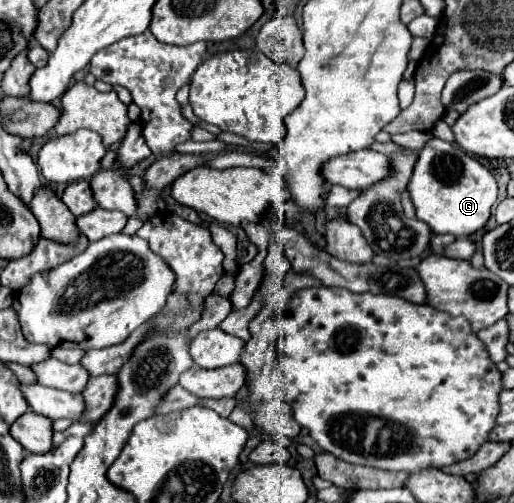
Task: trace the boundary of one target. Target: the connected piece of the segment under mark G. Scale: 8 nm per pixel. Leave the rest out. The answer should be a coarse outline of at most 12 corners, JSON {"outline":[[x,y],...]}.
{"outline":[[455,142],[419,152],[407,192],[435,234],[487,224],[497,182]]}

